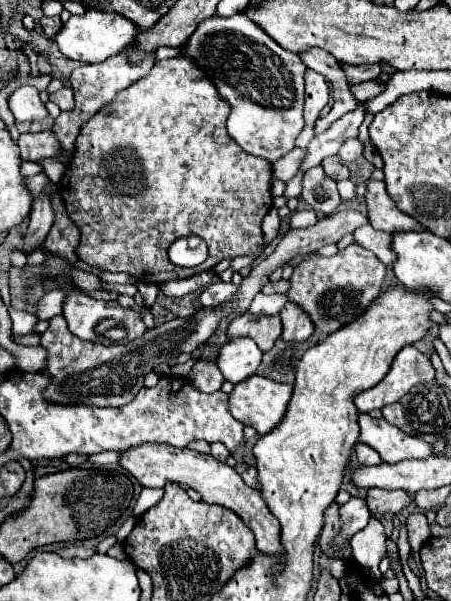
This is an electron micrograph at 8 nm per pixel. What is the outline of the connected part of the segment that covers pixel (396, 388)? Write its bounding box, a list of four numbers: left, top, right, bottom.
[354,346,434,412]

